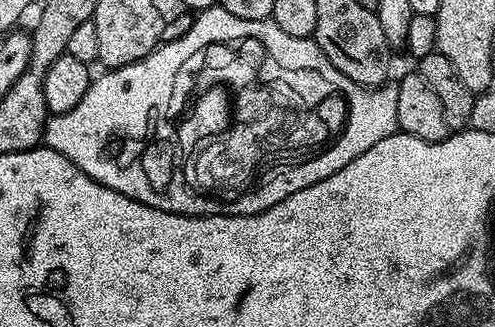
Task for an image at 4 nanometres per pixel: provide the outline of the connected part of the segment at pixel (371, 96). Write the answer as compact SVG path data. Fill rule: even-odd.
M134 61L120 69L107 69L100 77L98 74L92 80L89 91L85 91L85 95L81 95L81 103L77 103L77 107L64 113L48 116L47 127L43 131L43 141L46 148L65 155L65 159L69 159L69 163L73 163L78 169L85 171L85 175L89 175L89 179L166 213L180 213L186 217L208 217L209 215L236 217L239 214L260 213L281 203L281 199L293 195L293 191L301 191L305 187L313 187L313 183L317 183L321 179L329 179L329 175L341 171L341 167L345 167L345 163L353 163L353 159L357 159L357 155L369 151L369 147L373 147L373 143L381 143L381 139L393 135L399 128L397 91L394 84L384 83L378 87L358 85L353 83L353 79L349 79L342 73L339 76L339 85L343 85L343 89L347 89L347 93L351 93L351 105L345 110L347 133L343 135L343 143L338 143L333 149L330 149L330 152L323 153L318 159L303 164L303 173L298 168L278 169L273 176L265 179L264 185L256 189L254 195L248 195L240 201L225 203L223 200L204 199L197 195L197 187L195 187L197 177L195 177L191 165L185 165L181 159L173 159L173 157L177 157L177 153L173 154L173 143L181 143L181 135L175 135L175 131L183 131L183 129L179 129L179 125L173 125L169 121L165 122L165 125L159 125L159 137L155 137L155 145L151 145L151 137L147 137L147 145L143 145L143 101L147 101L147 89L143 89L143 69L147 69L147 65Z

